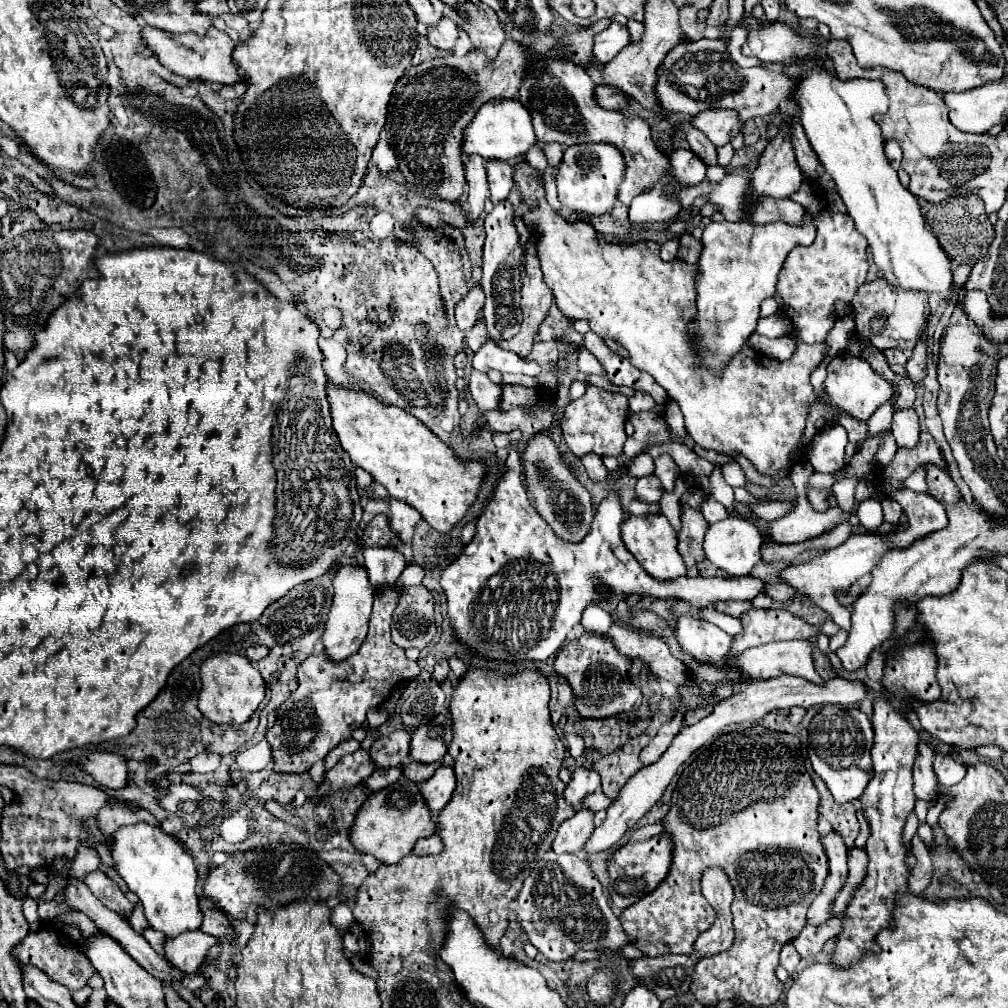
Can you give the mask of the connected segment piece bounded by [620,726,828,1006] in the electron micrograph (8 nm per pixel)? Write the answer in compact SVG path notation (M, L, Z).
M754 726L746 732L730 732L718 736L704 748L696 760L682 772L676 790L672 792L670 810L664 816L664 832L672 838L672 866L660 886L628 906L620 914L620 922L632 944L646 956L690 954L700 932L708 930L716 920L716 910L700 892L702 872L710 866L720 866L728 872L734 886L734 944L730 950L696 964L692 976L692 994L702 1004L718 1000L742 998L752 1006L776 1004L784 984L776 978L780 950L792 942L806 926L808 904L820 894L828 874L828 860L816 830L818 820L818 790L804 768L800 756L800 740L792 734L772 732Z

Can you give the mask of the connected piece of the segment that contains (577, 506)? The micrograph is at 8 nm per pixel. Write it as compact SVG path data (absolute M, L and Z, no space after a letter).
M534 434L522 452L522 468L524 468L524 488L536 508L536 512L548 522L548 526L556 532L558 538L566 542L580 542L588 532L594 518L592 496L582 486L582 482L570 472L558 452L558 444L546 434Z

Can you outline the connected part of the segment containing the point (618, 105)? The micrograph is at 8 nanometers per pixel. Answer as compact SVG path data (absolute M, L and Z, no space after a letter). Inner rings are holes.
M604 84L594 88L594 100L604 110L622 110L622 106L626 104L626 100L624 100L624 96L622 96L622 92L618 88L604 86Z

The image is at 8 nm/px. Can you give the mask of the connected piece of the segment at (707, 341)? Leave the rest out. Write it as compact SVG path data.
M802 182L800 192L794 192L790 198L808 208L810 218L804 228L788 228L788 224L750 226L746 222L732 224L724 220L712 222L704 230L704 248L696 274L696 316L692 324L688 324L688 342L694 346L696 356L700 354L700 364L712 374L720 374L756 330L760 304L774 294L778 272L788 252L796 246L810 246L814 242L812 216L826 206L824 196Z

